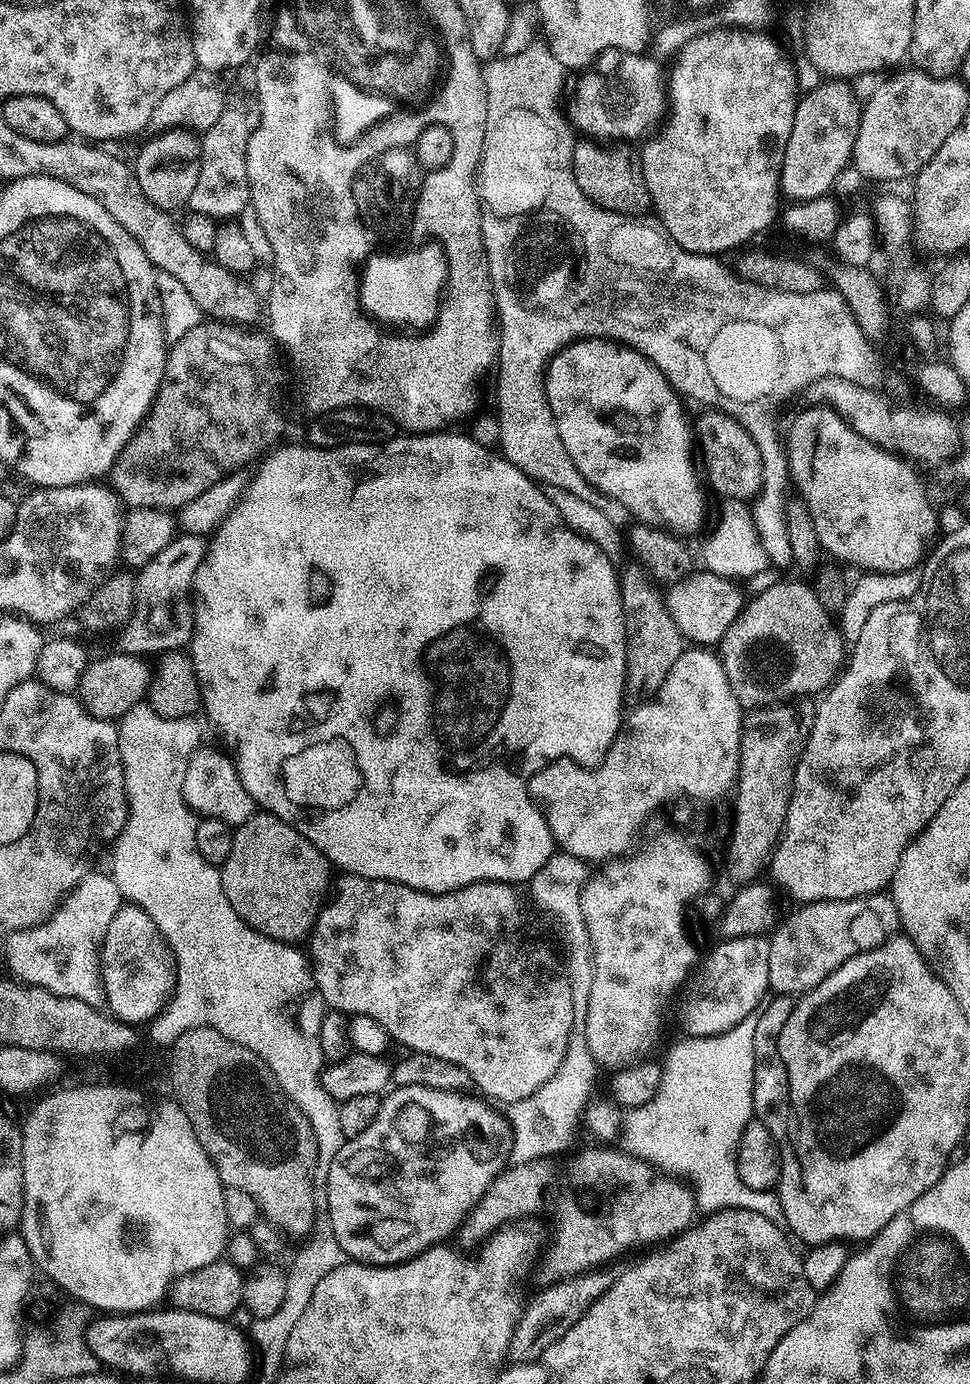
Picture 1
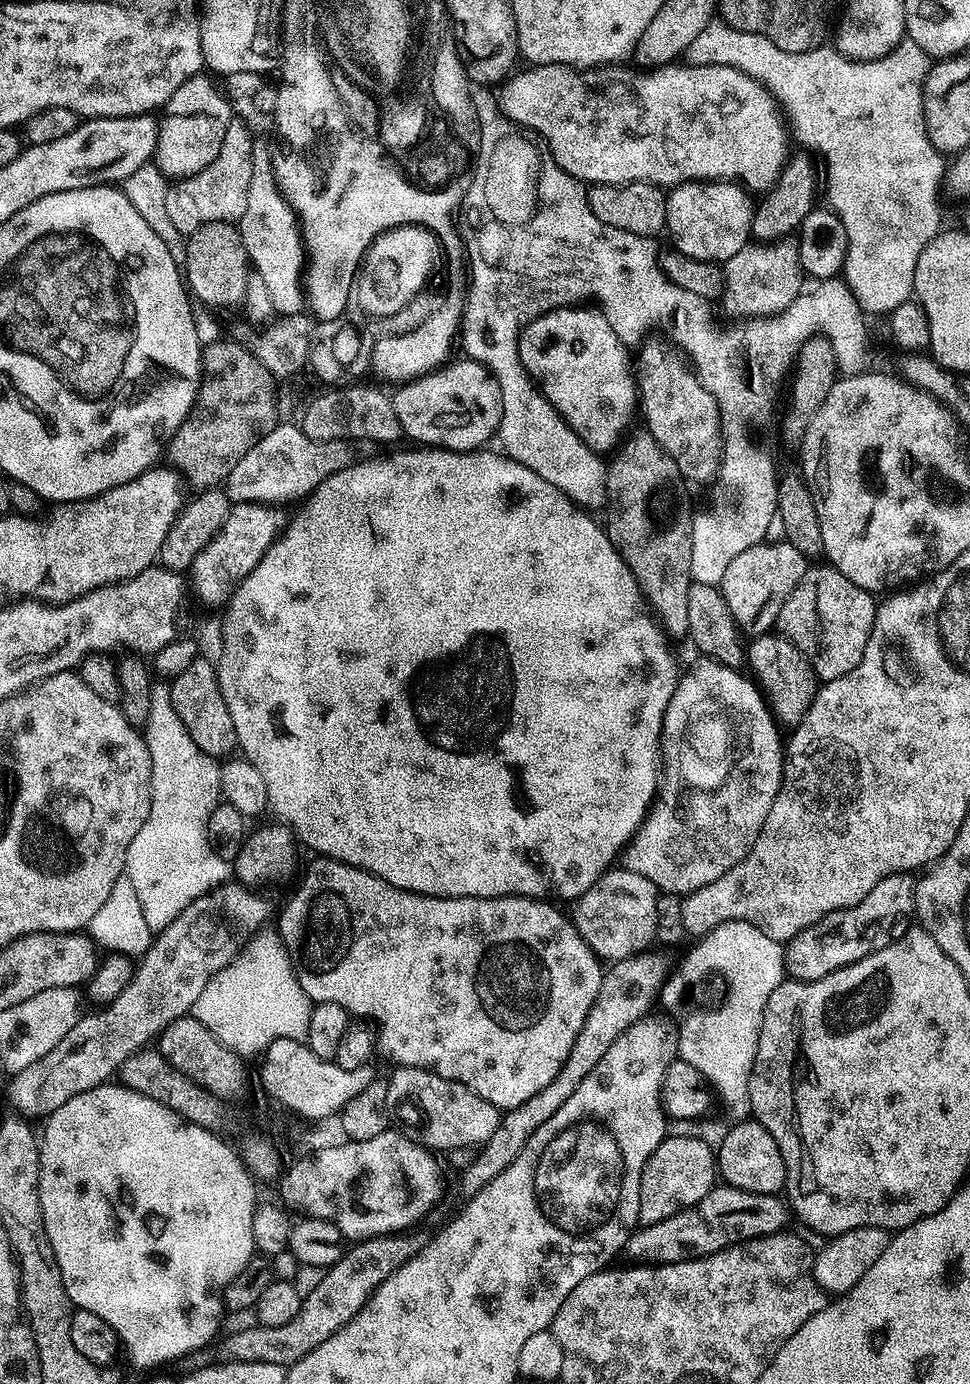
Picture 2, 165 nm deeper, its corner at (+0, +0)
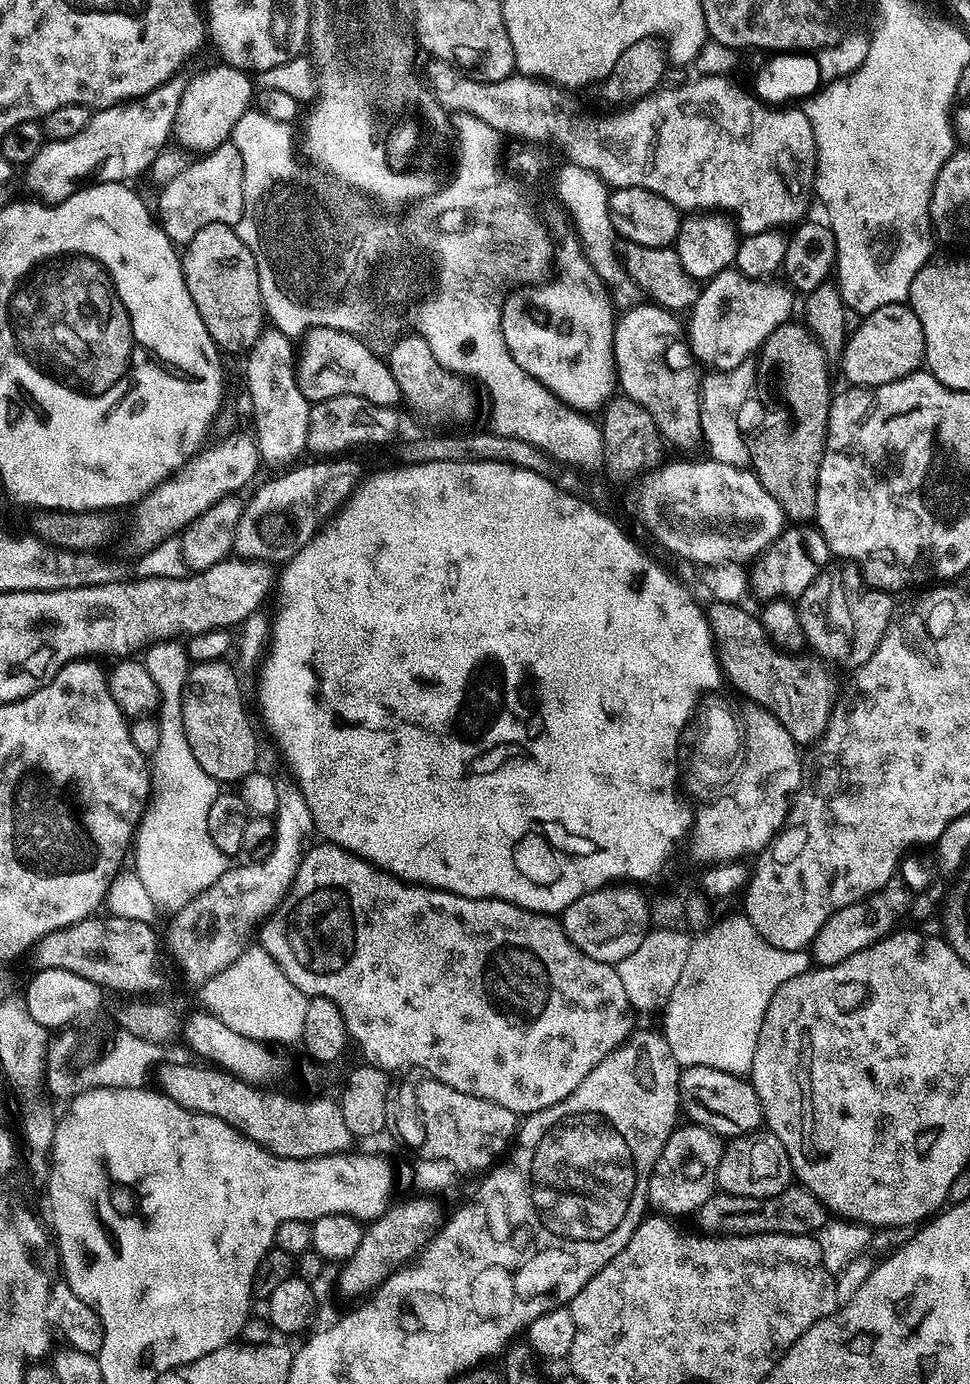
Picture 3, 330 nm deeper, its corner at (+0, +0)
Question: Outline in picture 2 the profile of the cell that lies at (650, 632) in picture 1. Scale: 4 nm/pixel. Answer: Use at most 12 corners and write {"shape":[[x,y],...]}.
{"shape":[[653,436],[608,469],[610,542],[669,637],[688,635],[686,481]]}

